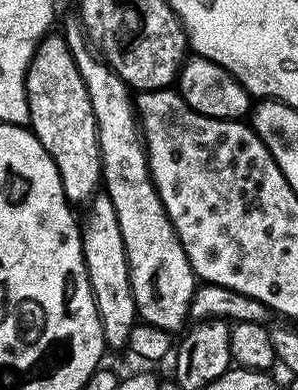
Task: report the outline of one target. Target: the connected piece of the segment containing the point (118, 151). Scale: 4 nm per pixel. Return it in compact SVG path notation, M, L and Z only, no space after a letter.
M72 17L72 19L66 20L62 34L64 40L68 42L68 48L74 57L74 61L78 65L78 73L82 73L86 93L90 93L90 105L94 109L94 121L100 142L102 187L114 201L114 213L118 213L118 225L122 229L122 241L128 254L130 285L136 302L136 314L143 322L154 325L158 329L169 333L175 333L176 330L179 332L189 322L190 305L198 286L198 280L186 253L182 249L178 233L162 205L162 197L158 197L158 189L152 180L152 174L148 168L148 153L144 150L144 136L140 129L140 121L136 117L133 92L127 83L123 83L112 72L107 63L101 61L94 54L89 40L81 28L79 18Z

